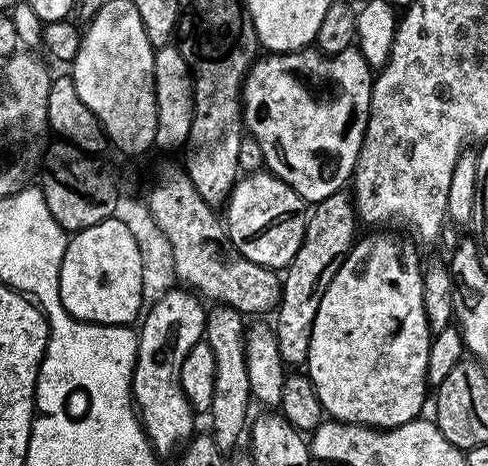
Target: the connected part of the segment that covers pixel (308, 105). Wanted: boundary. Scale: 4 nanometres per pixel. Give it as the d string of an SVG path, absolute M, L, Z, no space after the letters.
M356 46L330 56L302 49L264 57L249 68L241 88L244 130L263 149L269 174L291 185L306 204L316 205L352 180L365 140L374 76Z

